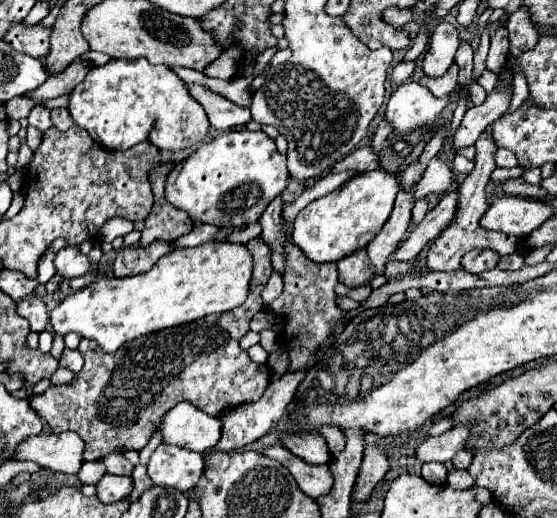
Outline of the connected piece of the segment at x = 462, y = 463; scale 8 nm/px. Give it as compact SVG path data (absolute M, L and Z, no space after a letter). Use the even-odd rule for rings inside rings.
M461 449L453 459L451 459L451 463L453 463L453 467L457 469L457 471L467 471L467 467L471 465L471 459L473 459L473 455L471 455L471 451L465 451L465 449Z

